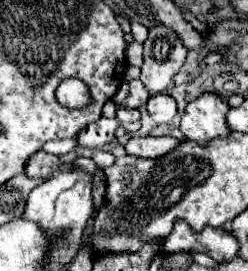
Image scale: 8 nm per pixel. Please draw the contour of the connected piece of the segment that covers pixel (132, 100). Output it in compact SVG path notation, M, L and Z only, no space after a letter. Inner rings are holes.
M136 79L136 81L130 81L130 95L124 99L124 103L120 103L118 107L132 107L132 109L138 109L140 105L146 105L148 99L150 99L152 93L148 93L148 89L144 89L142 81Z

